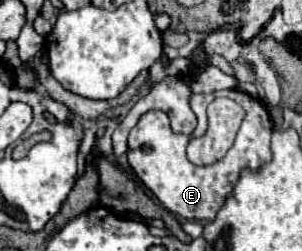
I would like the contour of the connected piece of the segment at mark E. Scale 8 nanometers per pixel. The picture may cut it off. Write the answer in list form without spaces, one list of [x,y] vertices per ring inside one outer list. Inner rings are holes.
[[[218,90],[208,96],[194,94],[190,98],[190,106],[198,118],[198,126],[192,134],[174,134],[168,126],[168,116],[160,110],[150,110],[150,112],[142,114],[138,124],[130,130],[126,154],[128,154],[128,164],[132,166],[136,176],[164,204],[164,208],[168,208],[170,212],[174,212],[186,220],[210,222],[212,218],[216,218],[220,206],[224,206],[228,194],[232,194],[236,182],[240,180],[240,172],[242,170],[260,170],[260,166],[264,166],[264,162],[272,160],[272,152],[270,152],[272,120],[270,120],[270,114],[266,112],[264,104],[260,100],[248,96],[242,90]],[[218,96],[226,96],[226,98],[232,98],[234,102],[238,102],[246,110],[244,122],[238,130],[234,146],[228,150],[228,154],[222,160],[218,160],[210,166],[194,166],[186,158],[186,146],[192,138],[204,136],[204,132],[208,128],[206,106],[208,106],[208,102],[212,102]]]

